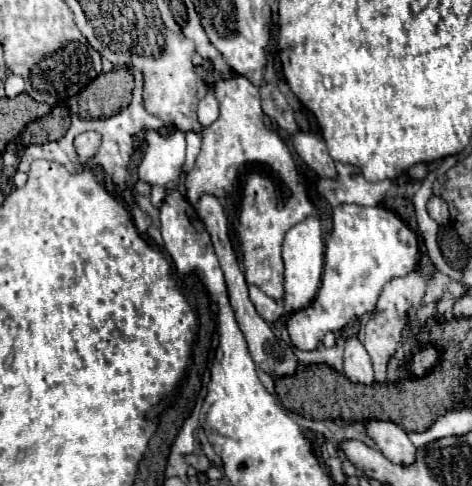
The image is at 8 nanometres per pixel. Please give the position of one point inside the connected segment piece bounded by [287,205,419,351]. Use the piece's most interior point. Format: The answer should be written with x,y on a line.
364,251

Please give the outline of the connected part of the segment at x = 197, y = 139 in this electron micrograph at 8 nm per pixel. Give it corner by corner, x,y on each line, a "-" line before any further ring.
197,131
187,133
187,159
185,159
185,165
183,165
183,173
193,169
197,155
199,155
199,149
201,149
201,141
203,141
201,133
197,133

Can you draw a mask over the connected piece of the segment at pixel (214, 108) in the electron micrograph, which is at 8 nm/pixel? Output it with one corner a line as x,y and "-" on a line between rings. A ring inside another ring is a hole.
209,85
207,95
199,101
197,115
199,115
201,127
209,127
213,121
217,121
217,117
219,117
219,101
217,101
217,97
215,97
213,85

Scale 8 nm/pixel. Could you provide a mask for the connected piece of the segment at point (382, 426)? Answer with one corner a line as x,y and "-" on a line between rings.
367,421
365,431
391,463
411,465
415,461
415,447
399,425
391,421

